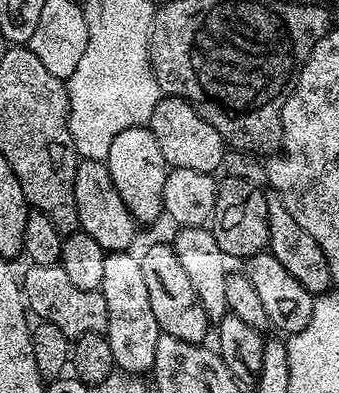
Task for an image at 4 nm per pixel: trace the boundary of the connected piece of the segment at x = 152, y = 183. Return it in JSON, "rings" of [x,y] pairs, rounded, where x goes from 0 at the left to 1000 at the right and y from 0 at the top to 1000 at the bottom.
{"rings":[[[437,321],[363,328],[339,359],[327,359],[327,389],[316,407],[327,461],[339,461],[339,481],[351,481],[351,501],[404,560],[407,570],[451,567],[478,555],[481,461],[493,461],[501,427],[481,399],[481,379],[469,379],[469,359],[457,359],[457,338]]]}

